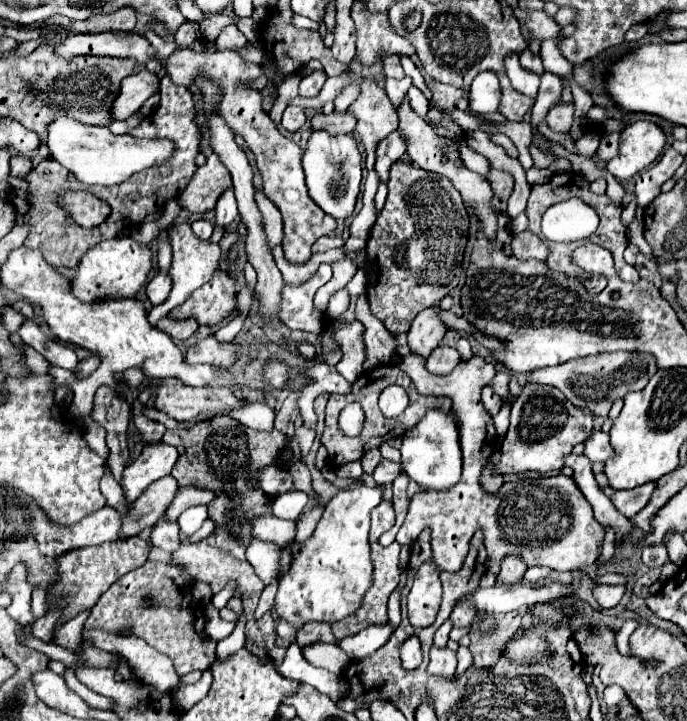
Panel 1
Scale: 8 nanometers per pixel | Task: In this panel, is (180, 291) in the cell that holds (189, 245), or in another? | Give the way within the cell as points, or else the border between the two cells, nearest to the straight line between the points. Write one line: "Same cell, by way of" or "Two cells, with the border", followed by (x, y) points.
Same cell, by way of (195, 268)

